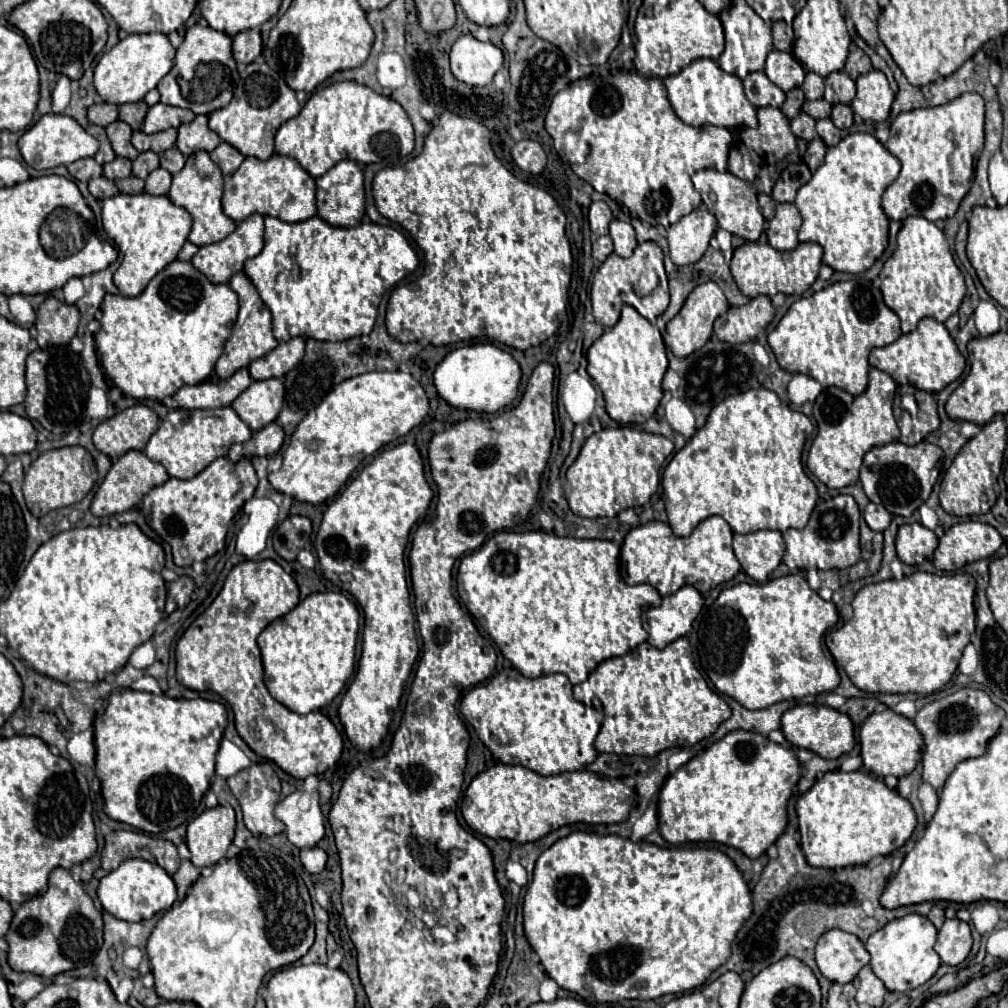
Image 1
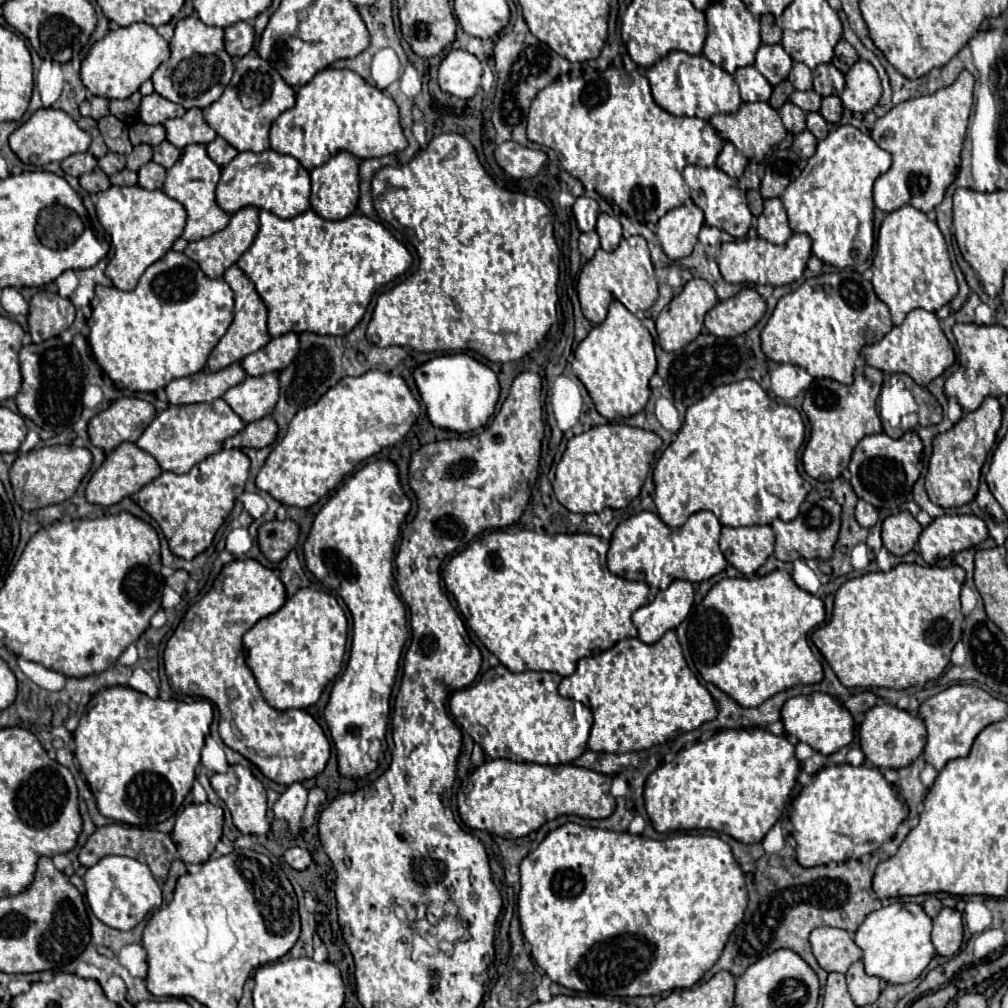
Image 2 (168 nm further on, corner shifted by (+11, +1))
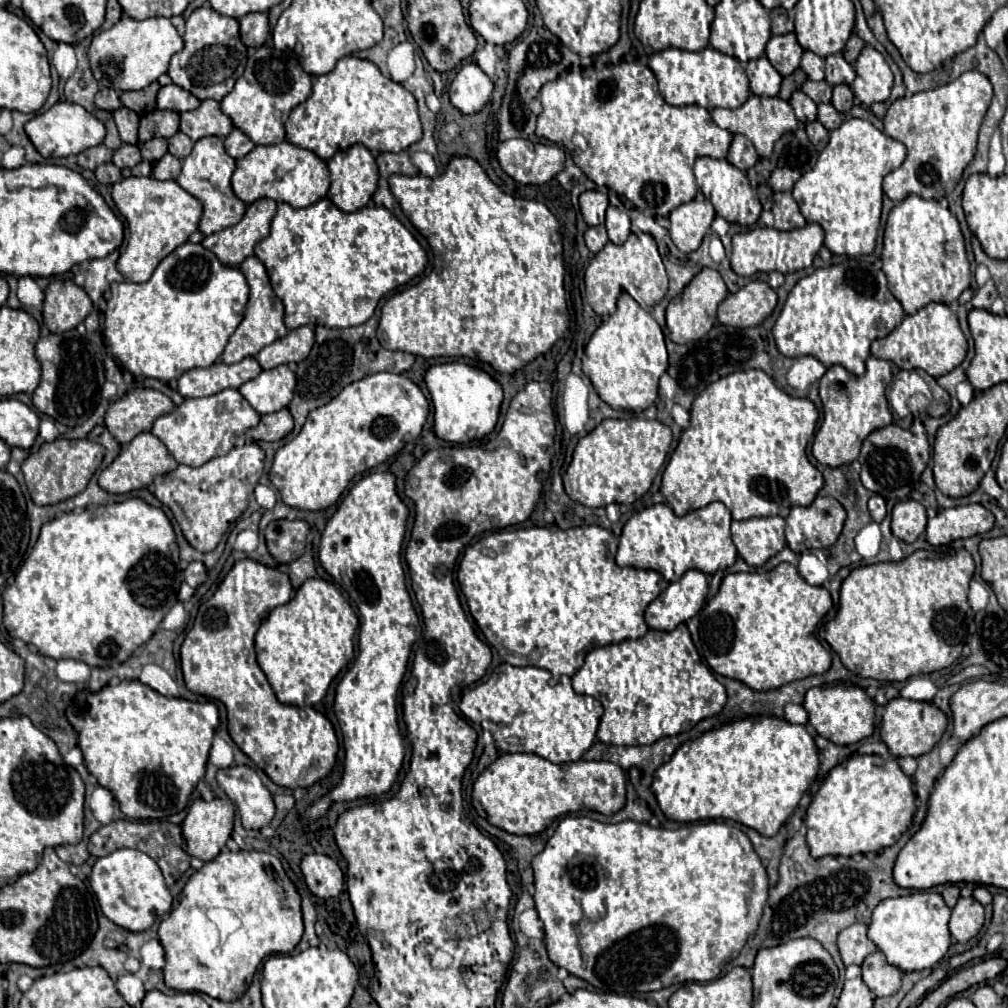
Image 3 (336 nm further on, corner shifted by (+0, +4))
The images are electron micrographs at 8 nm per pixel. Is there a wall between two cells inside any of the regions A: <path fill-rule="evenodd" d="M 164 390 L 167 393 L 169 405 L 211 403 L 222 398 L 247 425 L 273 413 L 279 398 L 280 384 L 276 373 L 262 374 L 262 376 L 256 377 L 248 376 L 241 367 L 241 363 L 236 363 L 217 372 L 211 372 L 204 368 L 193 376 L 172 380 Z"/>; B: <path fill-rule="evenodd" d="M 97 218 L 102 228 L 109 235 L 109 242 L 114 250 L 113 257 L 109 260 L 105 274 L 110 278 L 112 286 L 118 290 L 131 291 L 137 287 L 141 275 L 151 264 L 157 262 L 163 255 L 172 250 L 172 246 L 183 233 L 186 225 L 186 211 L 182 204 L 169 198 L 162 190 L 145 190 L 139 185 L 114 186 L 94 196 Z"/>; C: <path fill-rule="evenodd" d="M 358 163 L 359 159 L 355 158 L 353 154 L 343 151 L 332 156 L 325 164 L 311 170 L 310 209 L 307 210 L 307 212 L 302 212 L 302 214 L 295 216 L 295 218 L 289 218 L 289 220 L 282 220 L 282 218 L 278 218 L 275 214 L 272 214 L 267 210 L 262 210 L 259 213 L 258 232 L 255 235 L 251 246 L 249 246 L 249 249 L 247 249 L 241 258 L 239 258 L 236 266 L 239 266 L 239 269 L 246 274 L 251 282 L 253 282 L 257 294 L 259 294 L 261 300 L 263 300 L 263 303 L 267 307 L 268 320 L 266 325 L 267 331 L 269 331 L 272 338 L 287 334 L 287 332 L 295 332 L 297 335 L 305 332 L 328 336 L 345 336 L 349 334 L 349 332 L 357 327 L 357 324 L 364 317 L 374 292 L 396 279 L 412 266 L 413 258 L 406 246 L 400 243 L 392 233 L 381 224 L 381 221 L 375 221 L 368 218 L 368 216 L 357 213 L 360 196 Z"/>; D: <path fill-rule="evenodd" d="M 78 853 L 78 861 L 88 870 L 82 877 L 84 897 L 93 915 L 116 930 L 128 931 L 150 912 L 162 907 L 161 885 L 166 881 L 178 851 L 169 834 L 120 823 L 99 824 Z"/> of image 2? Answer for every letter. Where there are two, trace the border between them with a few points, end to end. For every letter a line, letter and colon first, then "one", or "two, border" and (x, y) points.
A: two, border (246, 375), (234, 385), (222, 397)
B: one
C: two, border (310, 209), (321, 217), (331, 220), (342, 219), (357, 213)
D: two, border (87, 868), (105, 855), (127, 855), (143, 862), (160, 886)

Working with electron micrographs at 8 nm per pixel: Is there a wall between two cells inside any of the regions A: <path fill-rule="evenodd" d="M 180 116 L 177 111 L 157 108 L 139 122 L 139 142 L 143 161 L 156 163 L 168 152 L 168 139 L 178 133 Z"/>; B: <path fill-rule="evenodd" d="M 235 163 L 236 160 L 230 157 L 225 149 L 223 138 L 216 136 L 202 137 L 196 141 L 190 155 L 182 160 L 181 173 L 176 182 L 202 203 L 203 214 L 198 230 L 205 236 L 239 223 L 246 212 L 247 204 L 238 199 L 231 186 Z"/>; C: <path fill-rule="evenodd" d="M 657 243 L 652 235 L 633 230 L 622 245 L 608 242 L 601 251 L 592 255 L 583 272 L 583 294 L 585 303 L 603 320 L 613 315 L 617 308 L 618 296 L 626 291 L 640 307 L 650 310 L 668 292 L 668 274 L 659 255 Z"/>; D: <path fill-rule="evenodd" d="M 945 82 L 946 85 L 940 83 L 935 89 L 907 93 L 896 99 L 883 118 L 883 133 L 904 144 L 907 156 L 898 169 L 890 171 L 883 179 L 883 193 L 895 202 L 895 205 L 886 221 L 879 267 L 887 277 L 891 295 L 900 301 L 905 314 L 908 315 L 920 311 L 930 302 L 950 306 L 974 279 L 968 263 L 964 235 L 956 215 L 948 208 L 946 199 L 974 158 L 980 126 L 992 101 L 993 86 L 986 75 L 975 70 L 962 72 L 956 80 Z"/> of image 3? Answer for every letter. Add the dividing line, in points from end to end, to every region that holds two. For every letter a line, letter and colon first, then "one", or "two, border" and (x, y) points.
A: two, border (167, 140), (160, 136), (140, 143)
B: one
C: one
D: two, border (945, 201), (935, 198), (924, 198), (920, 194), (911, 192), (895, 202)

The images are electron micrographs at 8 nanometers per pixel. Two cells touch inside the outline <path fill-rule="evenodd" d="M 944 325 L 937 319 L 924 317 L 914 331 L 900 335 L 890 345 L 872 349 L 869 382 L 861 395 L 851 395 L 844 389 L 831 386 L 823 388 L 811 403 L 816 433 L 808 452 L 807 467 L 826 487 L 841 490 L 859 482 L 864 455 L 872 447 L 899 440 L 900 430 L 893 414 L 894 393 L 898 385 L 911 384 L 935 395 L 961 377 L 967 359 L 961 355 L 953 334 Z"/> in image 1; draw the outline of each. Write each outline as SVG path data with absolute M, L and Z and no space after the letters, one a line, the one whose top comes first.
M932 317L920 319L914 331L900 335L890 345L872 349L869 365L888 373L897 386L911 384L921 391L937 394L961 377L967 362L961 355L953 334L944 325L944 322Z
M871 367L868 386L861 395L851 395L844 389L831 386L823 388L811 403L816 433L808 452L807 467L826 487L841 490L859 482L864 455L872 447L899 440L900 430L893 414L896 387L897 383L888 373Z

